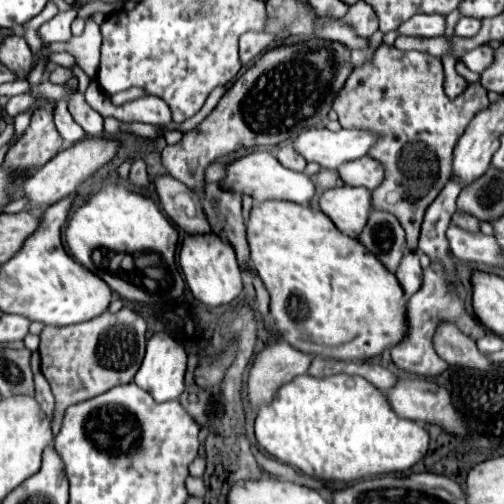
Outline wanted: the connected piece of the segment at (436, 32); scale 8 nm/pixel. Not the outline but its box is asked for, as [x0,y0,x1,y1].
[398,14,446,36]

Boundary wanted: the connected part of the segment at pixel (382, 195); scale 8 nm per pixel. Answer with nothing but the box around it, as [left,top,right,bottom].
[334,44,490,250]

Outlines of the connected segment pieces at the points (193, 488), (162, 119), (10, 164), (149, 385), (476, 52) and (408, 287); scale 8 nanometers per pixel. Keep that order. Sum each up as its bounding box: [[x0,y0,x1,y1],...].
[[186,476,206,498],[110,94,170,124],[4,102,64,168],[134,332,186,400],[462,44,494,72],[396,252,422,298]]

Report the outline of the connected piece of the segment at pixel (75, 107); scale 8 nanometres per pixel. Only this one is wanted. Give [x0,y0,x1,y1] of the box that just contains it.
[68,90,104,136]

